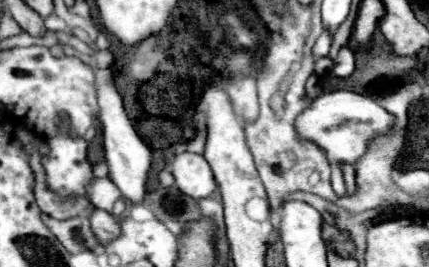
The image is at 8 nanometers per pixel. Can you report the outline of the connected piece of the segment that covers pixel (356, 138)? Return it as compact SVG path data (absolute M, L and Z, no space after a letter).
M352 91L322 93L296 119L298 135L302 139L310 139L310 141L318 143L326 151L326 155L328 155L328 159L332 163L332 171L334 171L334 191L336 191L336 197L342 197L346 193L344 179L342 179L338 163L342 163L342 161L356 163L368 151L370 143L376 137L392 133L394 127L396 127L396 117L392 113L388 113L372 97L358 95L358 93L352 93Z

